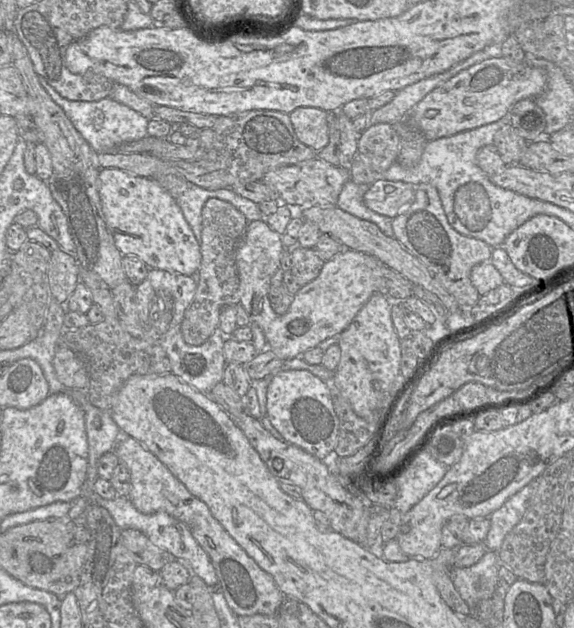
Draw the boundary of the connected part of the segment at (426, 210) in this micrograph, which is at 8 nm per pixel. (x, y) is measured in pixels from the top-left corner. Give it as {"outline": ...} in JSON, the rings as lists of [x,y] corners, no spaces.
{"outline":[[[420,183],[415,187],[414,202],[392,220],[394,237],[425,265],[441,285],[455,297],[461,308],[472,308],[480,295],[471,282],[471,270],[477,264],[490,261],[492,247],[480,239],[460,234],[449,224],[436,187],[429,183]]]}

